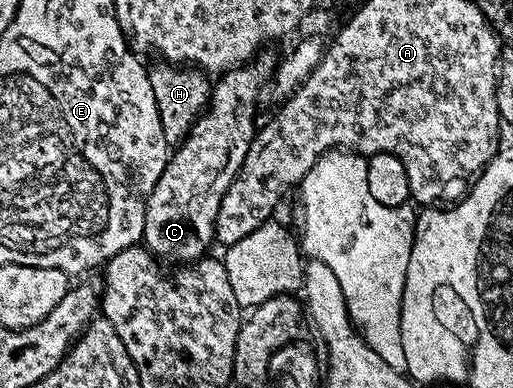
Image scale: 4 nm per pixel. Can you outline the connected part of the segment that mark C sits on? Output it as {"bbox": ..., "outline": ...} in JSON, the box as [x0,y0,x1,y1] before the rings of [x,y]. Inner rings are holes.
{"bbox":[141,52,276,263],"outline":[[[263,52],[246,66],[228,70],[222,75],[212,85],[211,103],[168,157],[167,166],[157,184],[153,184],[153,192],[147,201],[141,239],[147,251],[164,263],[198,262],[213,246],[217,208],[221,208],[221,200],[229,184],[233,184],[239,175],[251,141],[255,138],[255,113],[259,110],[259,98],[261,102],[276,65],[276,59]]]}

